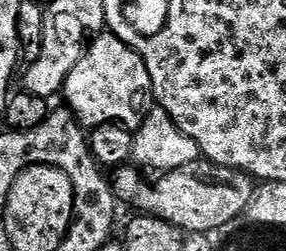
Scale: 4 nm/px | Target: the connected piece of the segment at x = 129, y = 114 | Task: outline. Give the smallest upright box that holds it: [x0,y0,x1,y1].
[63,33,155,129]

